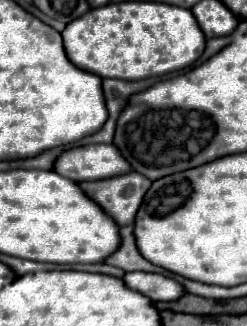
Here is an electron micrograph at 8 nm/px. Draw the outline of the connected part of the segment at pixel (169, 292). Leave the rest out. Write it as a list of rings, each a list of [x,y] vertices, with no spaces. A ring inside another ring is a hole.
[[[126,272],[122,280],[130,290],[140,292],[142,296],[146,296],[150,300],[172,302],[172,300],[178,300],[184,294],[184,288],[178,282],[174,282],[172,278],[162,276],[162,274]]]

